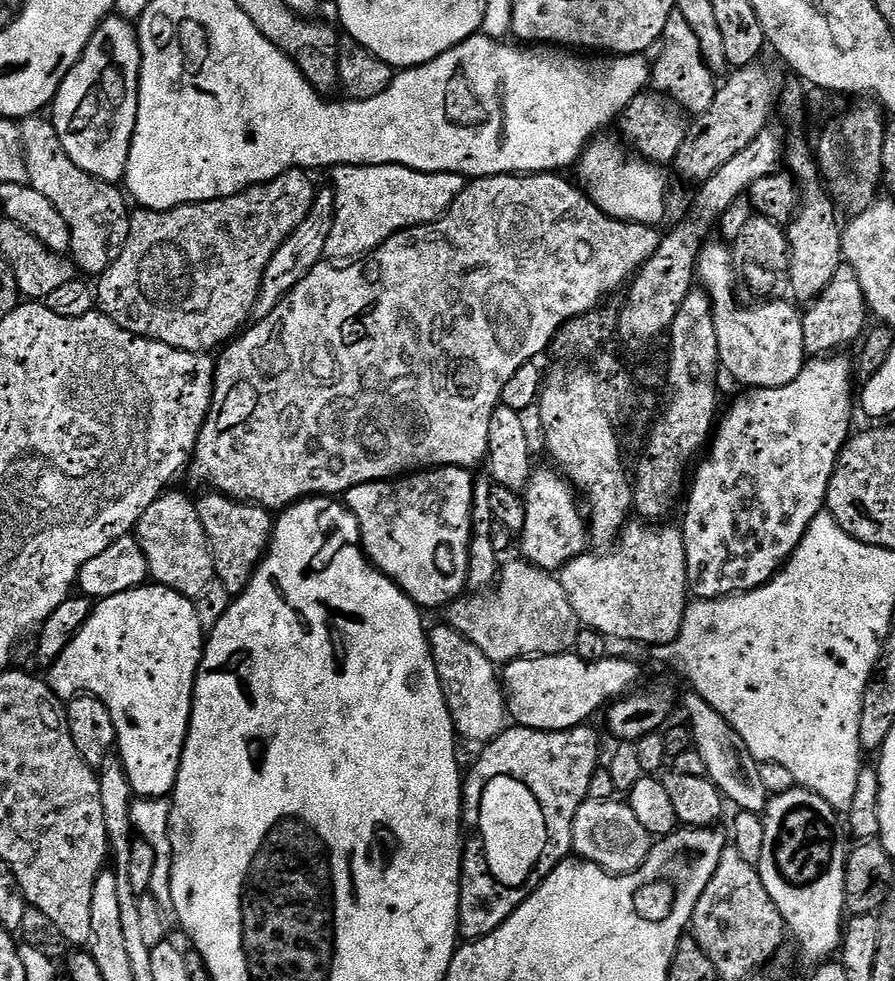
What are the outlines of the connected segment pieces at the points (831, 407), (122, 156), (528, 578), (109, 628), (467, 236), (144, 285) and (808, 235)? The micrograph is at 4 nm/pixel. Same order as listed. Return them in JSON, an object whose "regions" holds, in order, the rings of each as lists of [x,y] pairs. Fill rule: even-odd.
{"regions":[[[[829,354],[823,358],[812,358],[805,363],[804,369],[786,386],[777,388],[753,388],[745,391],[745,396],[740,396],[728,408],[728,413],[719,417],[714,428],[714,435],[703,453],[702,459],[695,465],[696,477],[691,477],[690,487],[686,492],[684,508],[684,545],[686,546],[686,570],[688,571],[688,590],[697,600],[717,600],[723,596],[734,596],[738,592],[752,592],[776,577],[776,573],[783,568],[784,563],[791,558],[794,550],[802,542],[810,522],[820,512],[825,511],[828,503],[828,487],[830,478],[836,469],[840,452],[850,439],[852,428],[852,408],[854,412],[854,364],[844,354]]],[[[113,14],[98,26],[90,38],[80,61],[70,69],[60,83],[56,98],[50,105],[50,119],[58,130],[58,138],[79,168],[86,170],[99,180],[119,185],[128,165],[130,146],[138,118],[138,98],[140,97],[140,38],[137,29],[119,14]]],[[[523,558],[509,564],[507,561],[491,590],[476,590],[460,596],[447,605],[447,612],[448,627],[458,630],[458,634],[478,646],[478,650],[497,666],[530,656],[567,653],[582,630],[580,619],[574,614],[574,606],[570,606],[570,598],[566,598],[566,590],[562,590],[559,579]]],[[[145,582],[139,588],[131,588],[122,594],[114,594],[110,598],[99,601],[93,607],[90,618],[86,618],[82,630],[78,630],[78,634],[68,643],[66,650],[62,650],[62,654],[47,669],[46,679],[56,696],[71,698],[87,694],[101,700],[106,706],[106,710],[110,710],[110,714],[114,718],[118,759],[124,765],[132,791],[137,797],[168,798],[171,797],[172,791],[176,788],[180,759],[184,753],[184,743],[188,737],[188,727],[192,721],[192,694],[196,691],[196,671],[200,668],[200,657],[204,654],[205,639],[206,630],[198,622],[198,610],[193,601],[161,584]]],[[[550,172],[509,174],[506,176],[481,176],[473,179],[471,182],[465,183],[462,194],[458,194],[458,198],[452,203],[451,208],[449,208],[447,213],[441,216],[440,219],[434,220],[430,224],[419,224],[416,228],[402,230],[398,234],[386,238],[386,242],[382,242],[382,246],[378,246],[373,252],[368,253],[367,256],[357,258],[345,263],[343,266],[337,266],[332,262],[316,264],[314,270],[310,270],[310,274],[306,274],[306,278],[302,278],[302,282],[298,282],[298,286],[294,286],[292,292],[286,293],[282,298],[282,302],[278,302],[278,306],[274,306],[274,310],[270,310],[270,314],[266,318],[255,321],[247,331],[237,335],[235,339],[219,353],[221,356],[218,356],[216,360],[216,381],[212,387],[212,405],[208,411],[206,422],[202,426],[202,430],[196,439],[196,451],[193,452],[190,457],[190,472],[192,468],[193,478],[200,484],[209,484],[207,487],[211,489],[211,491],[221,492],[223,496],[228,496],[232,500],[258,504],[260,507],[269,510],[283,510],[300,503],[300,501],[305,498],[314,496],[336,498],[343,493],[349,492],[354,486],[362,486],[375,480],[390,480],[393,479],[393,477],[399,478],[417,470],[427,470],[429,468],[475,469],[475,464],[478,463],[479,460],[481,463],[488,455],[490,414],[494,414],[494,410],[500,407],[500,395],[502,394],[502,389],[506,387],[506,382],[510,382],[510,377],[524,364],[533,363],[537,358],[540,358],[536,356],[542,355],[547,348],[551,349],[556,338],[556,333],[560,331],[560,327],[563,326],[565,322],[572,320],[576,316],[586,314],[592,311],[593,308],[600,307],[605,298],[611,297],[608,296],[611,292],[618,291],[620,287],[623,289],[625,285],[635,277],[636,273],[639,272],[640,267],[654,254],[654,250],[658,247],[662,239],[661,233],[656,233],[659,231],[657,231],[655,227],[646,224],[633,224],[627,220],[615,220],[613,216],[608,216],[593,200],[589,200],[571,179],[569,179],[570,181],[563,180],[560,176],[563,175]]],[[[292,168],[290,171],[282,173],[278,178],[268,180],[264,184],[256,184],[252,188],[247,188],[221,200],[183,204],[165,212],[155,212],[149,208],[133,211],[130,216],[130,230],[126,238],[126,246],[122,250],[122,254],[118,254],[116,261],[101,274],[95,285],[94,296],[98,301],[99,311],[110,317],[122,330],[135,336],[145,336],[147,340],[157,340],[171,348],[208,354],[213,351],[211,348],[217,347],[216,349],[219,349],[221,346],[227,345],[249,323],[252,307],[256,305],[260,283],[270,258],[278,250],[278,246],[282,246],[282,242],[286,242],[286,238],[290,238],[290,234],[294,234],[294,230],[298,230],[298,226],[302,226],[306,214],[310,214],[310,206],[316,200],[318,188],[317,185],[312,185],[312,180],[308,176],[311,175],[305,169]]],[[[804,140],[787,141],[786,168],[793,180],[802,189],[802,203],[792,223],[787,225],[788,245],[792,251],[790,258],[791,295],[797,301],[815,301],[828,288],[842,263],[844,237],[842,224],[836,221],[838,209],[825,185],[822,183],[820,166],[810,144]]]]}

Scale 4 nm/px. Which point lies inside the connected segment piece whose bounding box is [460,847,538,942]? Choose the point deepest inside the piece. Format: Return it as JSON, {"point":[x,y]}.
{"point":[486,903]}

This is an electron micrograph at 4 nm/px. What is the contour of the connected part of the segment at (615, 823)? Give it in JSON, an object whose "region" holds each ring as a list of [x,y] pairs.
{"region":[[[613,798],[604,801],[594,801],[585,799],[583,803],[575,809],[576,817],[572,820],[572,848],[577,857],[582,860],[594,862],[600,868],[604,868],[607,872],[613,874],[623,874],[625,872],[637,872],[650,854],[654,838],[646,830],[646,826],[642,826],[642,822],[638,822],[638,818],[634,815],[634,810],[628,803],[621,802],[619,799]]]}

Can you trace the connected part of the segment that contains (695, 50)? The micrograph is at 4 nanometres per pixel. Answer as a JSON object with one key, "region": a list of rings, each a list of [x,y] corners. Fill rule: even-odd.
{"region":[[[680,11],[670,14],[664,35],[658,41],[659,48],[660,57],[657,58],[656,64],[654,60],[650,68],[651,87],[689,117],[695,118],[710,110],[716,97],[718,80],[702,58],[702,46],[698,46],[698,37],[694,30],[690,30],[690,25],[686,23],[686,18],[682,18]]]}

